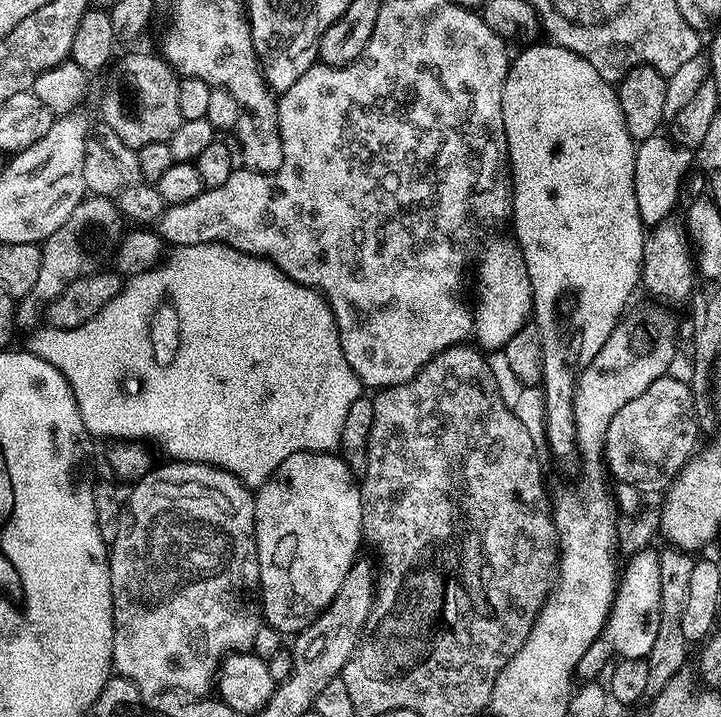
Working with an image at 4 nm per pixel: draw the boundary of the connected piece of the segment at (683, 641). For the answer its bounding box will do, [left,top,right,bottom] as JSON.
[646,546,696,697]

